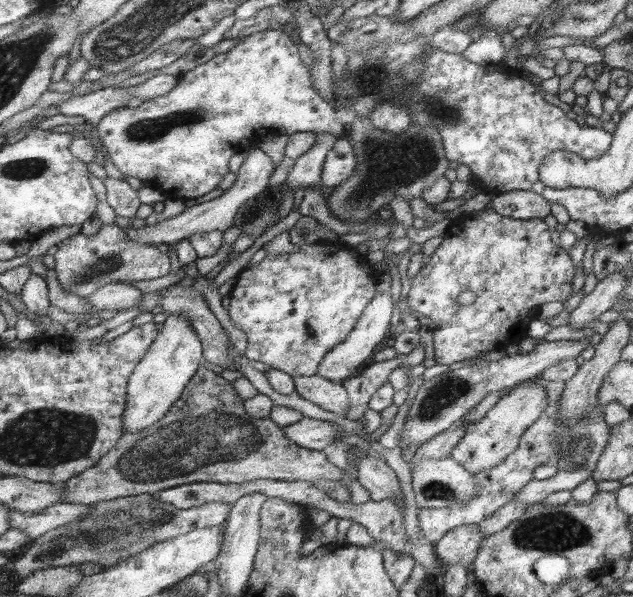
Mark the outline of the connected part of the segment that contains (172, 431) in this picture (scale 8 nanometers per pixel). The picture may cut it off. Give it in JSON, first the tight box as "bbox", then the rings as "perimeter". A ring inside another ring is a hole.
{"bbox":[57,367,372,504],"perimeter":[[[200,367],[189,380],[189,385],[161,420],[141,432],[127,432],[117,444],[90,469],[83,470],[68,481],[57,484],[62,490],[63,503],[91,504],[125,498],[138,494],[155,494],[189,483],[242,484],[251,480],[269,479],[284,481],[340,480],[350,492],[355,504],[372,500],[371,493],[351,473],[331,463],[320,450],[309,450],[293,444],[270,417],[253,418],[246,411],[245,402],[233,384],[205,367]]]}

